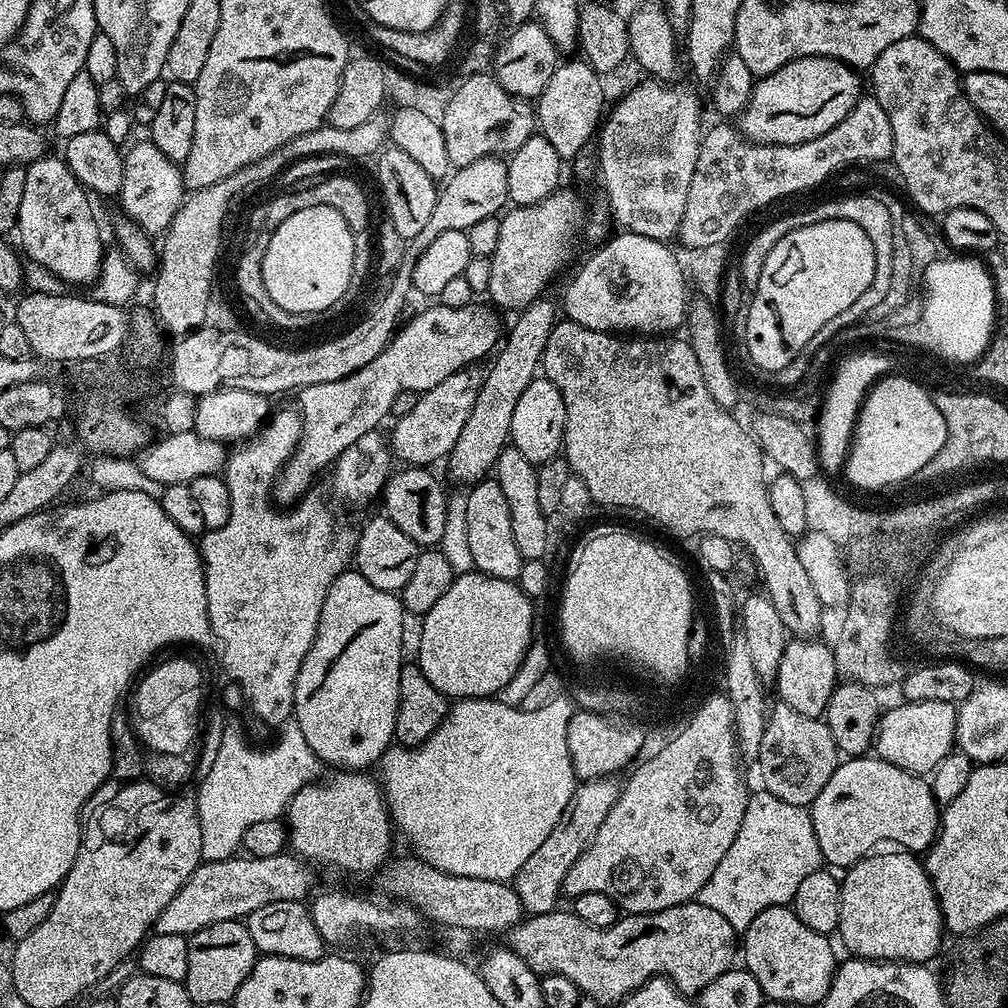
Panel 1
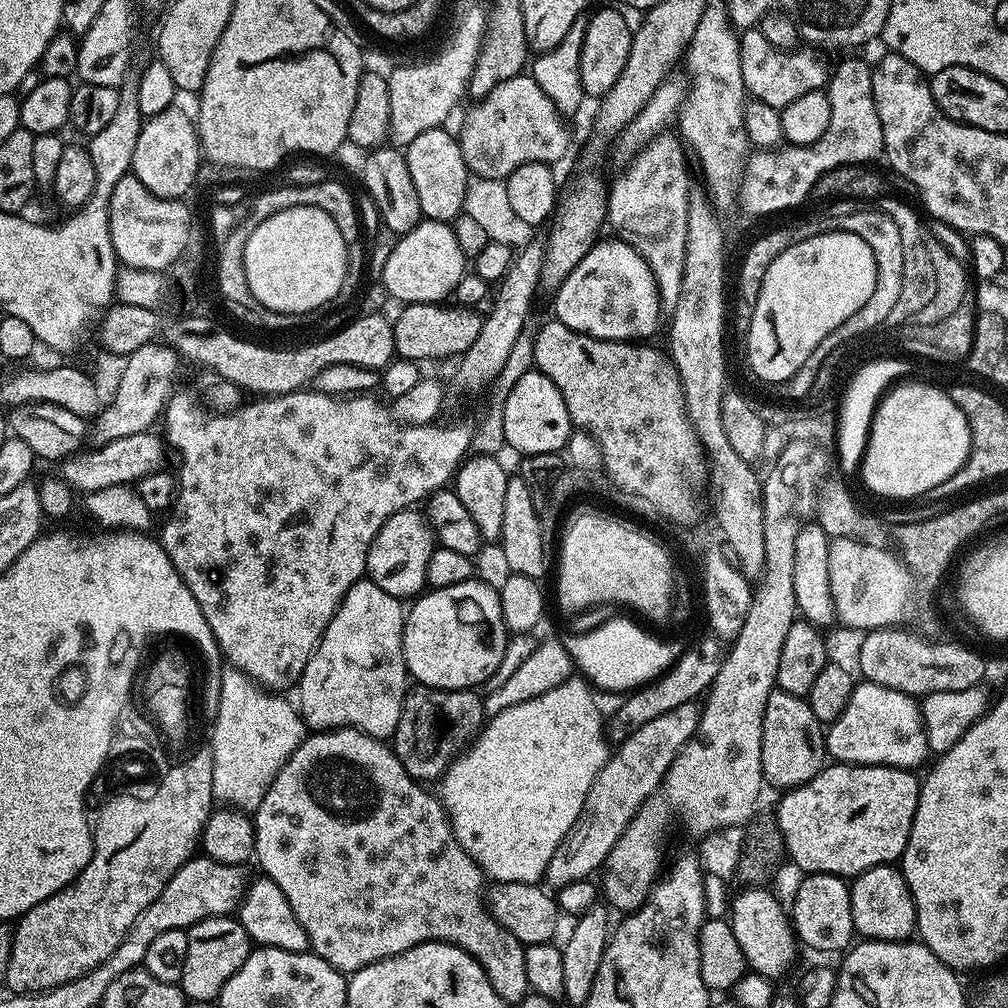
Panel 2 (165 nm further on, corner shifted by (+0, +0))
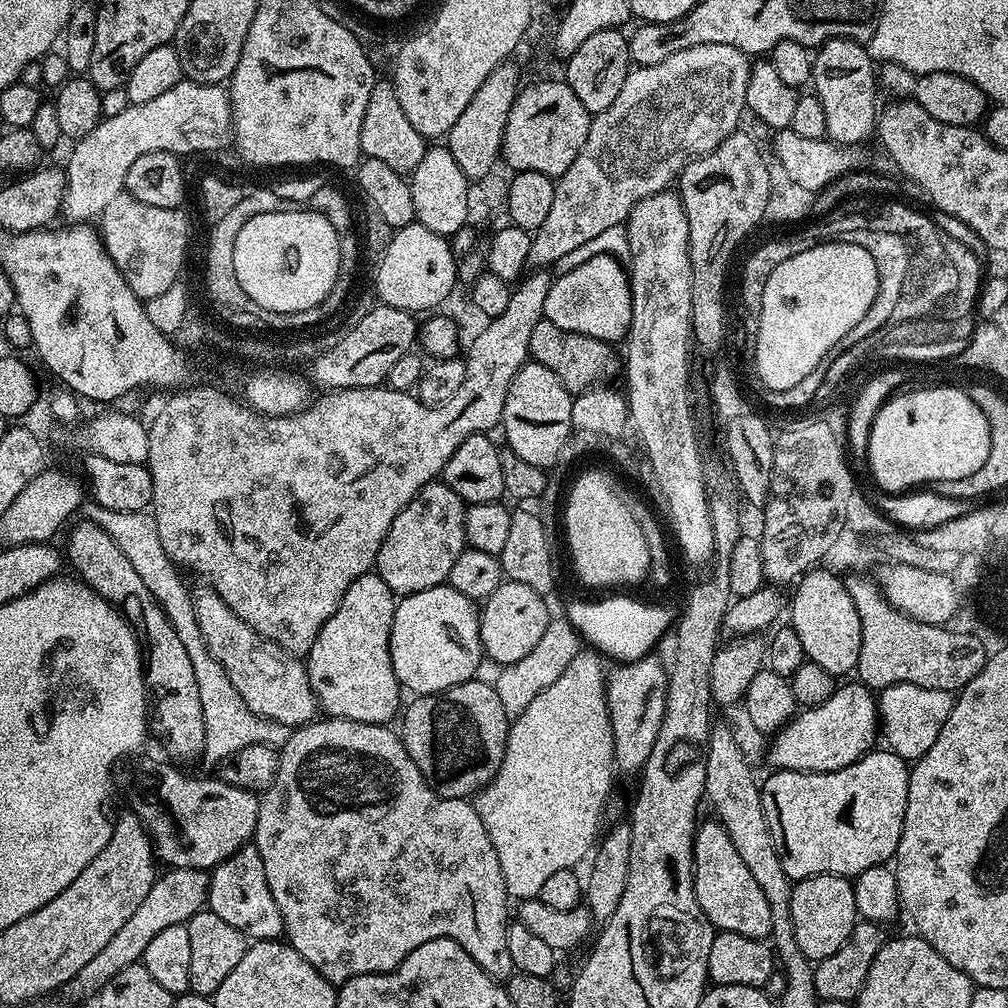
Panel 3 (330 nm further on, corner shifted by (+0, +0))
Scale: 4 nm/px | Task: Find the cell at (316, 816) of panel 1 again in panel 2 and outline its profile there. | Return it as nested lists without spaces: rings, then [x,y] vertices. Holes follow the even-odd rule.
[[[337,728],[335,730],[320,730],[315,734],[305,735],[304,740],[294,750],[294,754],[284,763],[282,770],[274,778],[274,782],[266,790],[262,802],[255,810],[254,823],[256,826],[256,851],[255,863],[260,863],[260,868],[265,877],[273,880],[286,894],[286,902],[290,902],[290,910],[294,910],[294,918],[302,922],[302,930],[306,930],[306,938],[311,951],[321,956],[330,966],[334,966],[339,972],[351,974],[359,968],[373,964],[379,960],[385,960],[391,956],[402,954],[419,944],[452,944],[461,948],[466,954],[470,954],[482,966],[490,986],[510,1006],[519,1006],[530,991],[526,982],[526,958],[524,957],[525,945],[520,943],[510,930],[506,930],[493,918],[491,912],[486,910],[482,901],[482,889],[486,884],[486,877],[480,871],[479,866],[466,854],[466,850],[458,842],[458,838],[452,833],[452,823],[448,821],[448,815],[444,813],[444,805],[435,795],[427,792],[427,787],[421,786],[404,769],[404,763],[396,757],[395,751],[388,748],[383,739],[368,736],[357,728]]]

